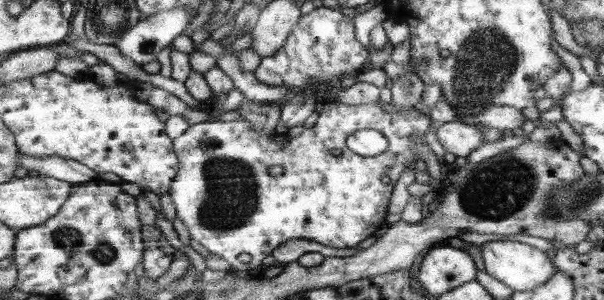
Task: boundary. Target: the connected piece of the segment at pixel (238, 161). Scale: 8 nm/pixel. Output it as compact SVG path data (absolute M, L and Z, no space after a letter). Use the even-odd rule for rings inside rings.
M381 100L375 104L359 104L359 106L349 106L349 104L341 104L335 101L324 104L318 120L312 128L305 129L305 131L301 132L296 138L283 136L283 141L277 141L279 134L276 132L273 133L273 135L255 133L253 127L251 127L251 123L242 117L239 118L239 120L235 120L235 122L199 122L199 124L190 125L184 134L181 134L179 138L173 141L176 154L180 158L180 170L179 174L173 178L169 196L171 196L173 204L175 205L177 218L181 219L185 226L187 226L191 239L199 242L201 246L204 246L204 248L213 255L221 256L221 258L227 260L232 266L233 271L240 273L246 274L246 272L252 268L257 268L257 266L262 264L261 261L263 258L272 254L281 244L285 244L291 239L311 240L335 248L343 248L343 244L345 244L345 248L356 248L359 242L363 242L369 238L377 228L383 226L385 216L387 216L389 194L393 192L393 184L397 182L399 172L403 172L411 163L420 160L418 159L418 155L414 155L414 152L417 152L418 148L422 146L427 146L424 144L423 137L430 129L432 123L432 119L429 115L417 112L415 106L407 108L397 107L397 105L393 105L393 102L387 104L381 102ZM383 106L395 108L398 112L395 116L390 116L385 112ZM359 130L377 130L377 132L381 132L381 134L387 138L387 141L389 141L389 148L387 148L385 152L378 154L379 156L373 156L373 158L371 158L371 156L360 156L360 154L352 152L345 146L346 139L349 135ZM241 254L249 254L251 261L247 263L241 262L241 260L239 260Z

